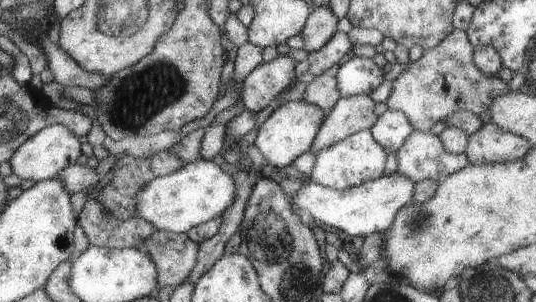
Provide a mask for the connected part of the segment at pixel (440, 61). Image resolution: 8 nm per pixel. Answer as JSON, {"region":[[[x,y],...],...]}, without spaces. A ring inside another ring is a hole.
{"region":[[[453,28],[435,48],[424,50],[422,57],[411,62],[394,81],[385,104],[388,110],[406,115],[413,130],[428,132],[438,121],[457,110],[479,115],[488,110],[496,97],[511,93],[507,82],[481,73],[472,61],[474,46],[466,32]]]}

